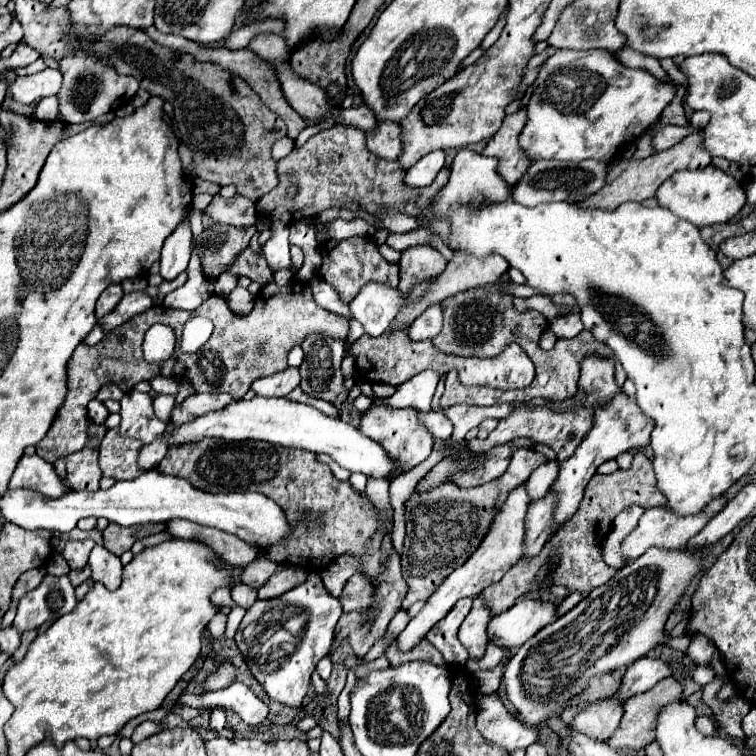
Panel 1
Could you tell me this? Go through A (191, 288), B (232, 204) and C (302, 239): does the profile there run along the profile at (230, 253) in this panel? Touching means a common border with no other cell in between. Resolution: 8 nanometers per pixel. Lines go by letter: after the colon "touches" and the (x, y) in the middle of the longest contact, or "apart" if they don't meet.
A: touches (201, 267)
B: touches (233, 225)
C: apart

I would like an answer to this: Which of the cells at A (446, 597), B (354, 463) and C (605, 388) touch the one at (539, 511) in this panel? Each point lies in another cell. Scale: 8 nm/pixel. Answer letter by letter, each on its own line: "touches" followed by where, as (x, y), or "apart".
A: touches (524, 531)
B: apart
C: apart

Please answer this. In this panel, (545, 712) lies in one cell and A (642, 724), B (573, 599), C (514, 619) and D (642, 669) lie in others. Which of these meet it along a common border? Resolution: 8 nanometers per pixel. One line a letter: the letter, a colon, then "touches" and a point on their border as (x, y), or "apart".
A: apart
B: touches (572, 607)
C: touches (535, 634)
D: touches (634, 661)

